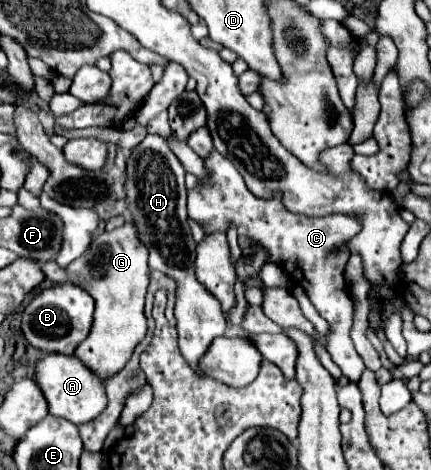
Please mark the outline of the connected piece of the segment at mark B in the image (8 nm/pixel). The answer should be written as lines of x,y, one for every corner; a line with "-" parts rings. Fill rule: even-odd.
60,284
38,294
24,310
22,332
26,340
44,352
74,354
76,346
90,334
94,322
94,298
78,284

